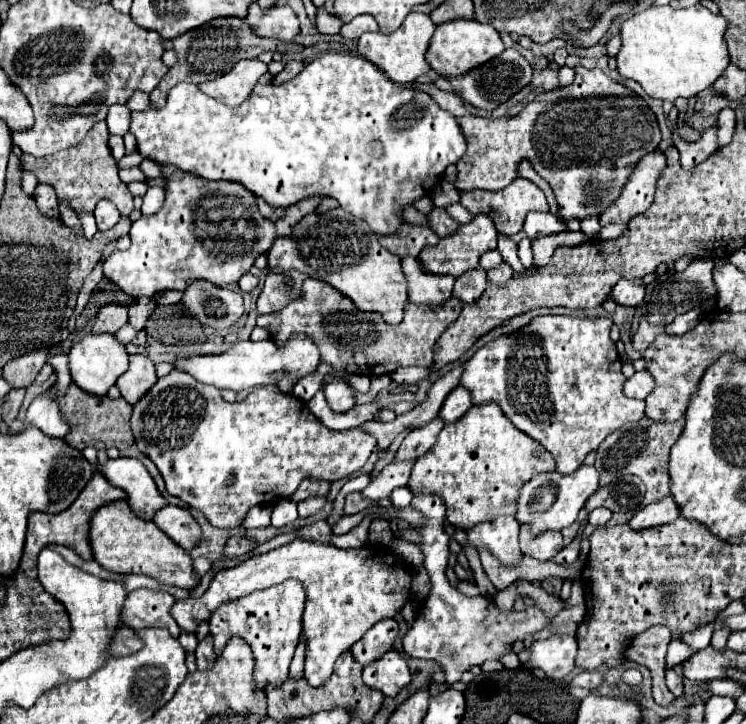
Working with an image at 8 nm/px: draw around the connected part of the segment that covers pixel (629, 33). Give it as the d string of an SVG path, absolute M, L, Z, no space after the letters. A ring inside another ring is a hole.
M701 4L683 10L675 10L671 6L651 6L645 12L639 12L623 22L621 30L623 46L621 52L617 54L617 70L621 76L639 82L651 98L669 102L677 98L693 98L705 88L709 88L729 66L725 32L727 32L727 20L721 14L711 14Z

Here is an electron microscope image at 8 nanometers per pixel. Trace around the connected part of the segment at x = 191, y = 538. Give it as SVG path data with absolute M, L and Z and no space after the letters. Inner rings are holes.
M165 506L161 512L157 512L153 522L187 552L201 542L201 526L185 508Z

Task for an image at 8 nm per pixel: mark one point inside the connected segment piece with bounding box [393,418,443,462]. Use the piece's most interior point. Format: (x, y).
(418, 442)

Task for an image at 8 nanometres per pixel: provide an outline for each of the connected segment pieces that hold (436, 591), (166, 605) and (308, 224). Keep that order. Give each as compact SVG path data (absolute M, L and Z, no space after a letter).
M413 496L411 506L421 510L427 516L427 524L417 528L423 536L423 544L419 548L425 554L425 568L431 578L431 592L425 602L423 616L419 616L413 626L407 630L403 638L403 650L411 658L425 658L437 662L445 672L445 686L461 680L461 674L467 672L471 666L481 666L487 660L499 660L501 656L509 654L517 640L525 640L529 634L535 634L551 624L551 616L547 616L537 604L523 606L523 610L501 610L497 608L495 600L487 596L465 596L451 588L445 568L449 560L449 534L443 530L445 520L445 504L439 496Z
M137 588L125 600L123 622L135 630L141 630L147 626L161 626L161 628L167 628L173 638L179 638L181 628L169 614L173 602L175 598L165 590Z
M343 208L327 214L311 212L305 216L289 238L277 238L267 252L269 268L275 272L299 270L311 278L325 280L347 298L353 300L361 312L379 312L387 324L399 324L407 304L407 278L401 268L401 258L385 250L373 230L353 218Z

